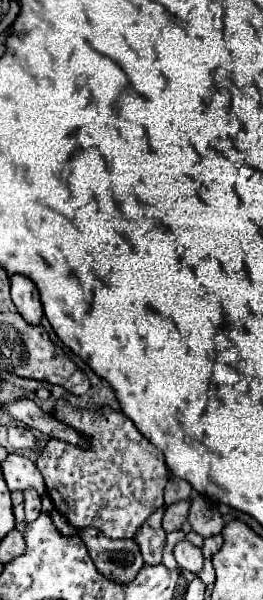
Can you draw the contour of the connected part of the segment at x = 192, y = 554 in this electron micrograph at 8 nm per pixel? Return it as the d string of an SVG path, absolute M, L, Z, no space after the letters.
M181 540L173 548L173 556L179 564L179 568L189 572L199 572L203 568L203 554L197 546L193 546L189 540Z

